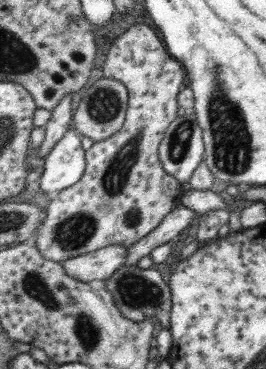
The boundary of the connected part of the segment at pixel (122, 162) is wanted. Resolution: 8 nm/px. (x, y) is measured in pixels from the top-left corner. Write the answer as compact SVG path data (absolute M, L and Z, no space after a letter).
M141 22L141 24L131 25L115 40L113 46L108 50L107 58L104 60L101 70L105 78L119 79L121 82L126 84L126 87L130 91L130 106L126 114L126 125L111 138L94 143L86 151L87 170L83 175L82 180L79 181L77 185L73 185L69 189L62 190L62 192L48 204L46 220L43 221L41 226L39 226L38 238L34 244L37 245L38 249L42 251L43 256L46 256L46 258L51 261L61 263L63 261L70 261L73 258L83 256L83 254L89 254L90 252L117 244L129 247L133 246L136 242L141 241L142 238L145 238L148 234L153 233L155 229L158 229L159 226L162 225L165 217L181 202L182 194L184 193L181 189L181 182L178 181L178 178L175 178L175 175L169 174L164 169L162 159L160 158L160 146L162 145L162 140L166 137L170 126L177 118L179 118L180 104L178 96L182 91L181 88L185 88L186 74L186 69L184 66L181 66L181 61L179 59L175 59L174 56L169 54L168 48L165 48L165 44L163 44L163 40L159 38L159 34L157 34L151 26L147 26L145 22Z

